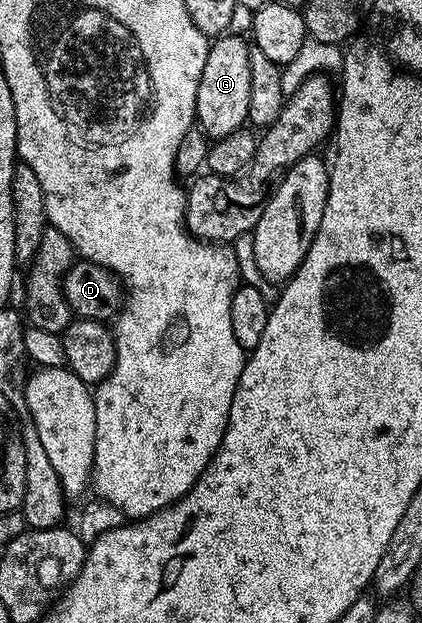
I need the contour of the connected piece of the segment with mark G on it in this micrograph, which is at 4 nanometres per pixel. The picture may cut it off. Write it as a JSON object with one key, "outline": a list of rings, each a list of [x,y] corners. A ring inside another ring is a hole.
{"outline":[[[236,32],[221,34],[208,47],[206,68],[202,68],[202,80],[198,80],[196,97],[196,122],[199,129],[215,140],[230,136],[248,122],[250,108],[250,46]]]}

